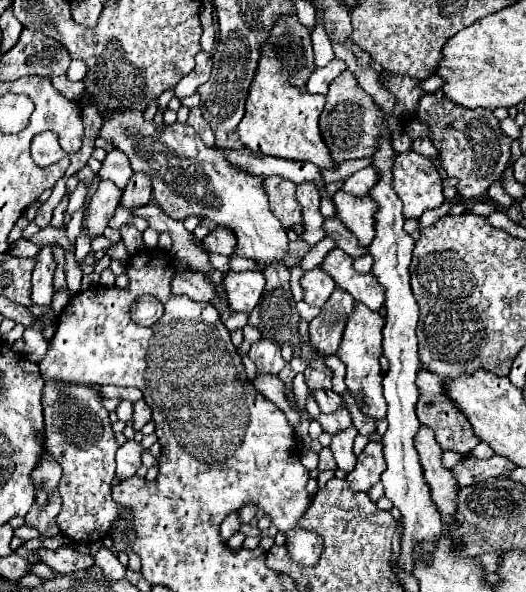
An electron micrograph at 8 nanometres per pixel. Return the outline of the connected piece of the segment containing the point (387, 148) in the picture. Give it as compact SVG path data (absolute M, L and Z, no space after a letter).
M381 140L379 150L373 154L373 168L379 172L379 182L369 192L369 196L379 204L379 210L375 214L375 238L371 242L371 256L375 258L373 264L373 276L379 280L379 284L385 288L385 308L387 308L387 324L383 328L383 356L389 360L389 372L383 378L383 394L387 400L387 422L389 428L381 438L383 454L387 462L387 470L381 474L381 482L385 486L385 496L401 510L401 522L403 522L403 540L401 540L401 556L399 566L405 572L413 570L413 546L417 540L423 540L423 556L429 556L433 548L433 540L441 534L441 516L437 508L433 508L433 500L429 496L429 486L423 478L423 468L419 464L419 456L415 450L415 434L419 430L419 420L415 416L415 404L419 398L415 378L417 372L423 368L419 356L417 356L417 318L419 308L413 298L411 286L409 286L409 262L413 252L413 238L403 230L405 218L401 214L401 200L393 192L393 156L395 150L391 148L391 140Z

